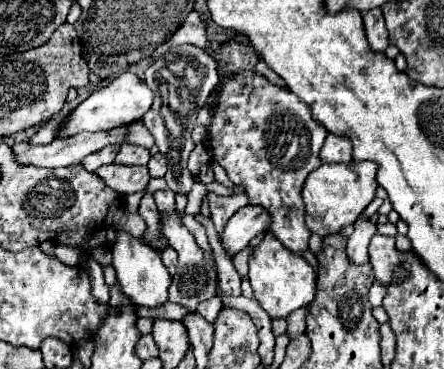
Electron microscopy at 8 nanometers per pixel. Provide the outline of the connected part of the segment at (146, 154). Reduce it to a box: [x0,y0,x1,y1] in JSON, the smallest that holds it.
[116,143,150,165]

